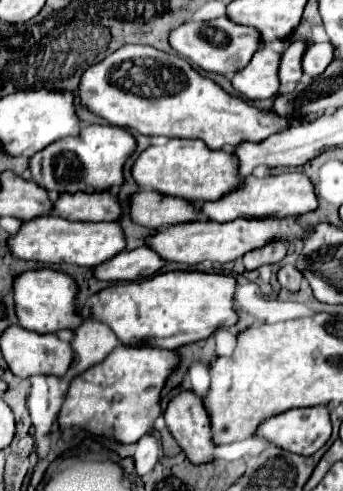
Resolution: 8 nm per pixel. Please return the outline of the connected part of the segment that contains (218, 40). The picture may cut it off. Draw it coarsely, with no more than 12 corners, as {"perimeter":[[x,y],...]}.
{"perimeter":[[228,17],[188,21],[168,41],[212,73],[234,73],[260,47]]}

